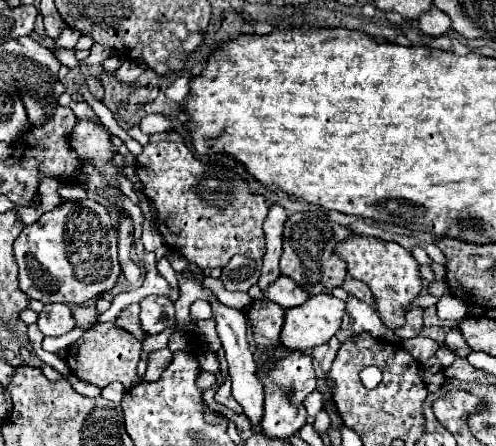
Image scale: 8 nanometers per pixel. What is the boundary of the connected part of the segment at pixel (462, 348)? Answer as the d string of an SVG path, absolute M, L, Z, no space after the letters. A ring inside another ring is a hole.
M451 329L445 337L445 343L443 343L447 349L451 349L457 357L467 357L471 353L471 347L465 343L463 335L459 329Z

